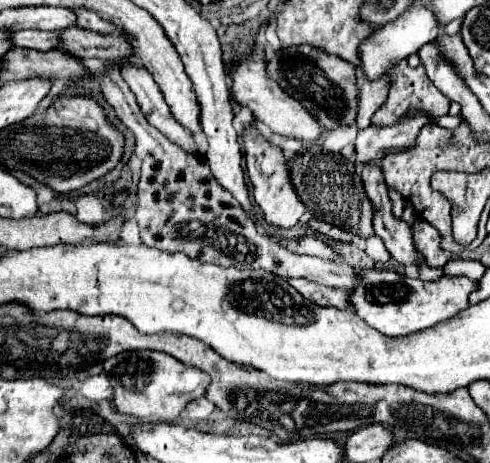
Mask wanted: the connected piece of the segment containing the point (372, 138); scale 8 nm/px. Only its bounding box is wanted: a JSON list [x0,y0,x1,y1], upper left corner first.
[356,111,434,165]

